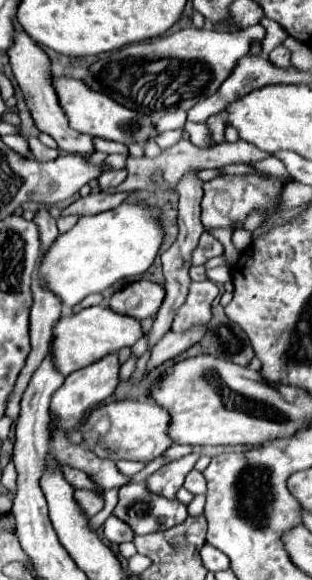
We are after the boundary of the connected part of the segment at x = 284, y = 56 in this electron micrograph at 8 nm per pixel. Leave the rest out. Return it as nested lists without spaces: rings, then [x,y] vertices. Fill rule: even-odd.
[[[280,44],[280,46],[276,46],[270,54],[268,54],[268,58],[270,58],[270,62],[274,64],[274,66],[278,66],[278,68],[292,68],[292,52],[284,46],[284,44]]]

